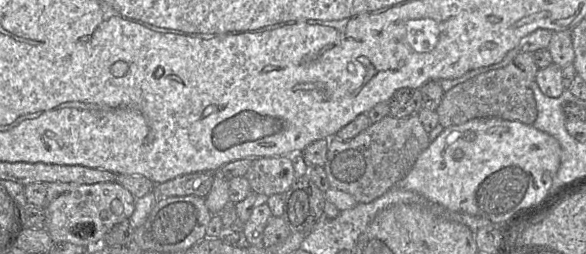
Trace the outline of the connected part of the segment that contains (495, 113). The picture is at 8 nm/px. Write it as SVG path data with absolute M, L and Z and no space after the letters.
M520 52L506 66L479 74L444 93L435 110L444 128L460 125L474 118L501 118L532 125L537 118L537 107L531 83L539 68L532 53Z

